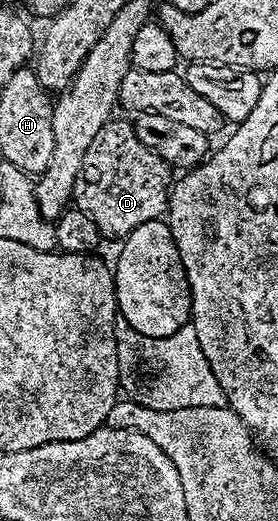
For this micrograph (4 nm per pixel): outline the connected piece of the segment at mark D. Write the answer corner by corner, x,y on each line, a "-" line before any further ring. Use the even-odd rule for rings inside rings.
113,118
87,150
77,180
75,204
92,218
102,237
124,238
143,226
143,222
160,220
168,213
174,184
174,169
137,137
136,127
130,121
128,124

